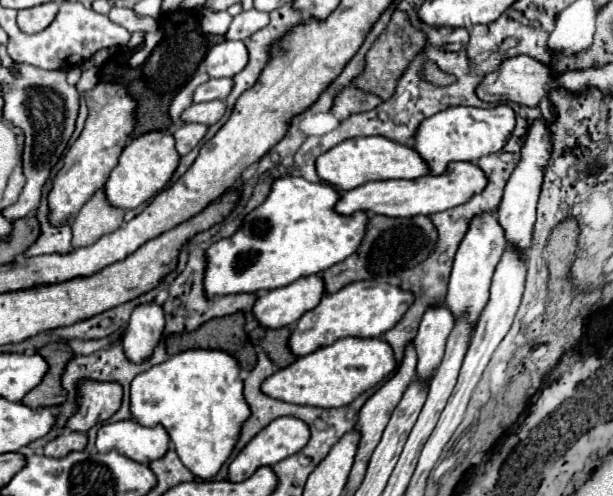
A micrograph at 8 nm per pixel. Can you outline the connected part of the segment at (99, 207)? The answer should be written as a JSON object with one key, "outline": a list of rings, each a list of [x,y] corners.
{"outline":[[[100,188],[74,216],[72,248],[94,244],[100,236],[114,232],[116,228],[120,228],[124,214],[126,210],[116,208],[114,204],[108,204],[106,192],[104,188]]]}

